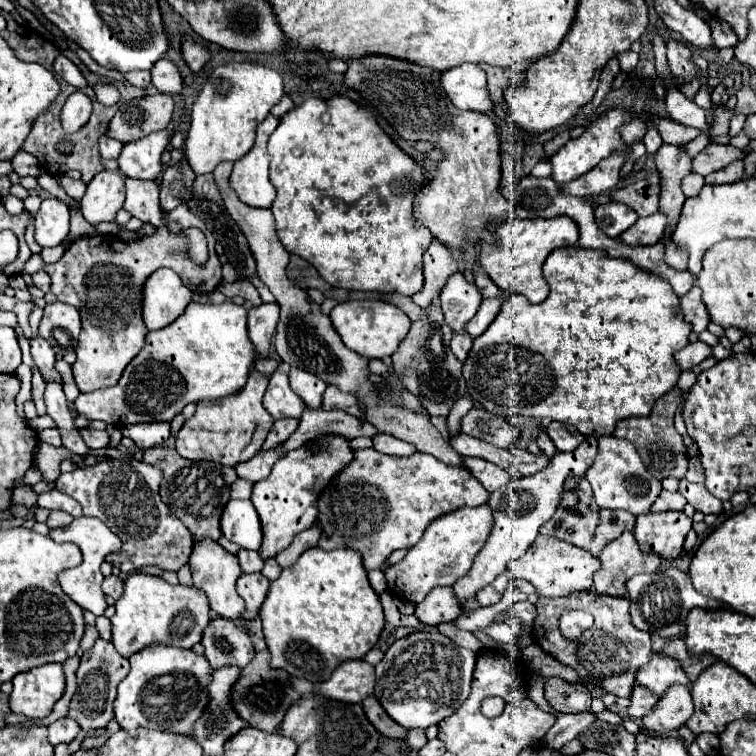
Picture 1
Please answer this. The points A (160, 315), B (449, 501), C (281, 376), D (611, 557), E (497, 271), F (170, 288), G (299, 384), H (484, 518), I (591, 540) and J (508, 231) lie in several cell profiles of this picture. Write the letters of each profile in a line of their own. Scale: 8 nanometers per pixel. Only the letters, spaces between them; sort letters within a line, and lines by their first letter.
A F
B
C
D
E J
G
H
I

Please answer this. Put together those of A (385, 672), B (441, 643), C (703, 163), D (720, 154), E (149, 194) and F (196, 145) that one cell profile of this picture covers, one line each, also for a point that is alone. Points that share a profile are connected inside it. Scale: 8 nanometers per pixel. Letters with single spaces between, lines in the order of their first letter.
A B
C D
E
F

